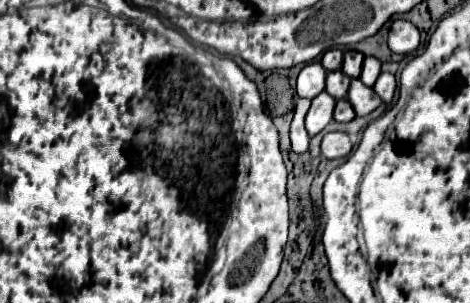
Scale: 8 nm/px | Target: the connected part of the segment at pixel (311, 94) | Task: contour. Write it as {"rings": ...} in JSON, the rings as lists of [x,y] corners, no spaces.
{"rings":[[[318,61],[308,63],[300,75],[298,75],[298,85],[296,85],[296,93],[300,97],[306,99],[314,99],[318,93],[324,91],[324,81],[326,81],[326,71],[324,67],[320,67]]]}

